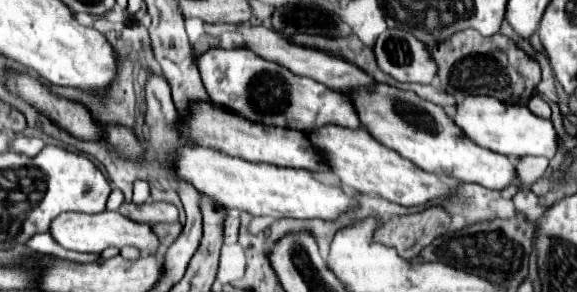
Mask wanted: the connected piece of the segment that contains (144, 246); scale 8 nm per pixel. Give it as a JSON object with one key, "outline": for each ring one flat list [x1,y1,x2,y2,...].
{"outline":[[101,212,101,214,59,214,49,228,49,234,53,236,53,240,67,248,67,250,75,250,75,252,95,252,101,254,105,248,115,246,115,248,123,248,123,246,135,246,141,252,157,252,159,248,159,240,155,240,155,234,151,232,151,226,147,224,137,224,133,220,127,220,125,216,121,216,119,212]]}

